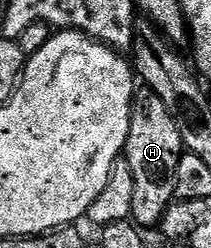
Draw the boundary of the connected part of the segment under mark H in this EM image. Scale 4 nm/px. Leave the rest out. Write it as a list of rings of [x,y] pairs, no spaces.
[[[145,87],[134,94],[134,102],[130,105],[130,130],[124,150],[124,160],[132,167],[132,211],[130,216],[135,225],[147,227],[157,226],[167,209],[175,200],[176,167],[184,152],[180,139],[180,127],[176,127],[176,119],[164,107],[160,95]]]

